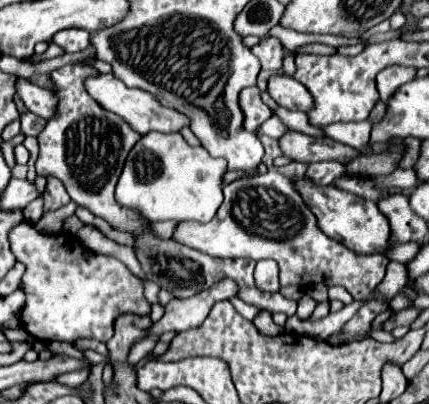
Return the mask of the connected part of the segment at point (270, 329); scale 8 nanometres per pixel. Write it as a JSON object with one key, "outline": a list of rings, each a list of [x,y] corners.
{"outline":[[[267,310],[259,312],[259,314],[253,318],[253,324],[255,324],[255,328],[257,328],[261,334],[265,334],[265,336],[275,336],[275,334],[281,334],[281,332],[283,332],[283,328],[273,322],[273,318],[271,318],[271,314],[269,314]]]}

